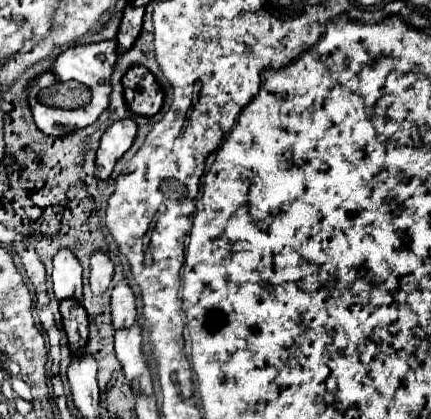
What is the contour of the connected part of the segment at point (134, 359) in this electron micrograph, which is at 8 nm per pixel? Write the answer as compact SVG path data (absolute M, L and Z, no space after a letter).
M139 324L115 330L115 352L135 394L153 394L153 374L143 354L141 332L143 328Z

